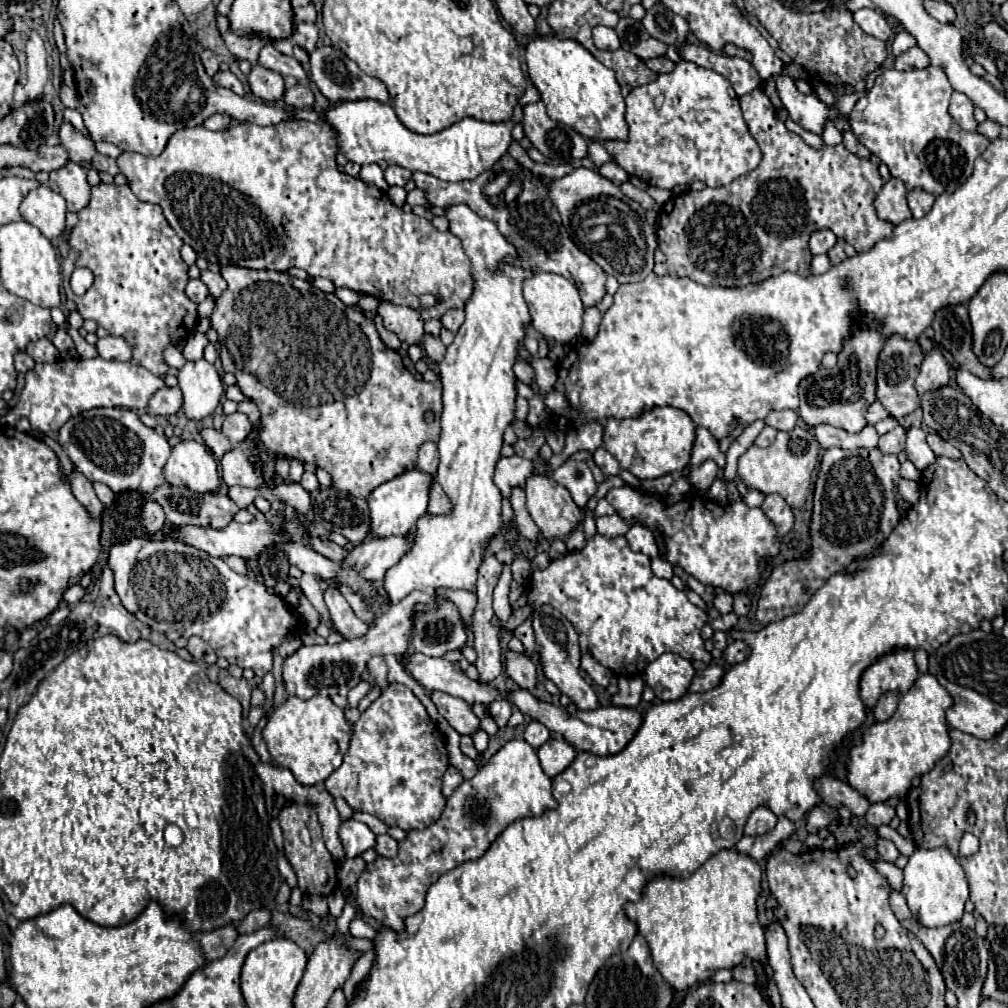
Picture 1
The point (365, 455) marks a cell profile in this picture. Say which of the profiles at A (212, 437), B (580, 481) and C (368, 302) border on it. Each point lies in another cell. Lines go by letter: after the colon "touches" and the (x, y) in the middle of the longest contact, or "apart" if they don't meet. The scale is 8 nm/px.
A: touches (226, 451)
B: apart
C: touches (364, 313)

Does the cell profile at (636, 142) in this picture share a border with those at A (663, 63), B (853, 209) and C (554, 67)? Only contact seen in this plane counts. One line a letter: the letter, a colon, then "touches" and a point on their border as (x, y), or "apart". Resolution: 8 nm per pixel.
A: touches (668, 72)
B: touches (753, 139)
C: touches (627, 126)

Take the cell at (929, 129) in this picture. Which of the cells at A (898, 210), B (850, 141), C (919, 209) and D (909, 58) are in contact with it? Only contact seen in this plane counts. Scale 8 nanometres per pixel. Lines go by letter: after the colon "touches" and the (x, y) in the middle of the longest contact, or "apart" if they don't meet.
A: touches (903, 182)
B: touches (859, 142)
C: touches (924, 190)
D: touches (910, 69)

